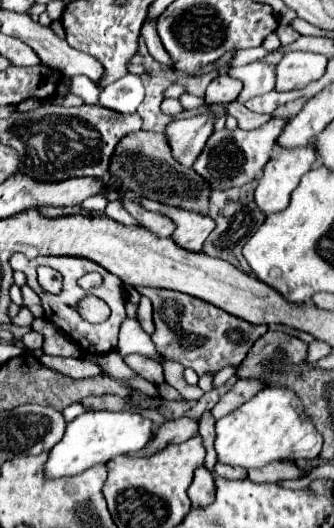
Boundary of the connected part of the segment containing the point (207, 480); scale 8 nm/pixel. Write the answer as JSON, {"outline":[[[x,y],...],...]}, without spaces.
{"outline":[[[198,468],[194,474],[194,482],[188,488],[188,498],[194,508],[204,508],[216,498],[216,486],[214,478],[206,468]]]}

